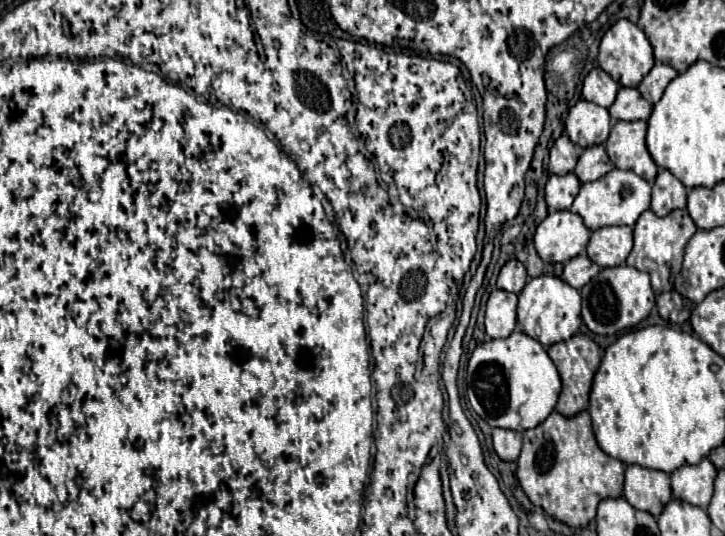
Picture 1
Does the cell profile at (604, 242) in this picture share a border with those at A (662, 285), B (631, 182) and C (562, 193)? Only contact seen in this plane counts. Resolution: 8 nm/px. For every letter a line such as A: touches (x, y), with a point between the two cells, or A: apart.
A: touches (632, 244)
B: touches (612, 225)
C: apart

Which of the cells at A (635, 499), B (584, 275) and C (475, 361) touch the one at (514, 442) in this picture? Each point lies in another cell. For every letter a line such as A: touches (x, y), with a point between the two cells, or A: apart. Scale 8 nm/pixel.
A: apart
B: apart
C: touches (507, 428)

